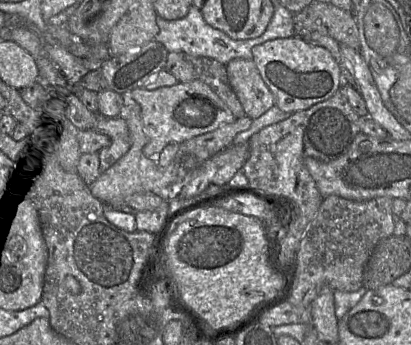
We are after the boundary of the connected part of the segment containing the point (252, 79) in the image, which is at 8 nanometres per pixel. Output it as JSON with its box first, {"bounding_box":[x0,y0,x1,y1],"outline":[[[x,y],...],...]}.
{"bounding_box":[226,59,275,120],"outline":[[[234,59],[226,65],[229,84],[245,114],[254,120],[275,105],[275,98],[253,60]]]}

